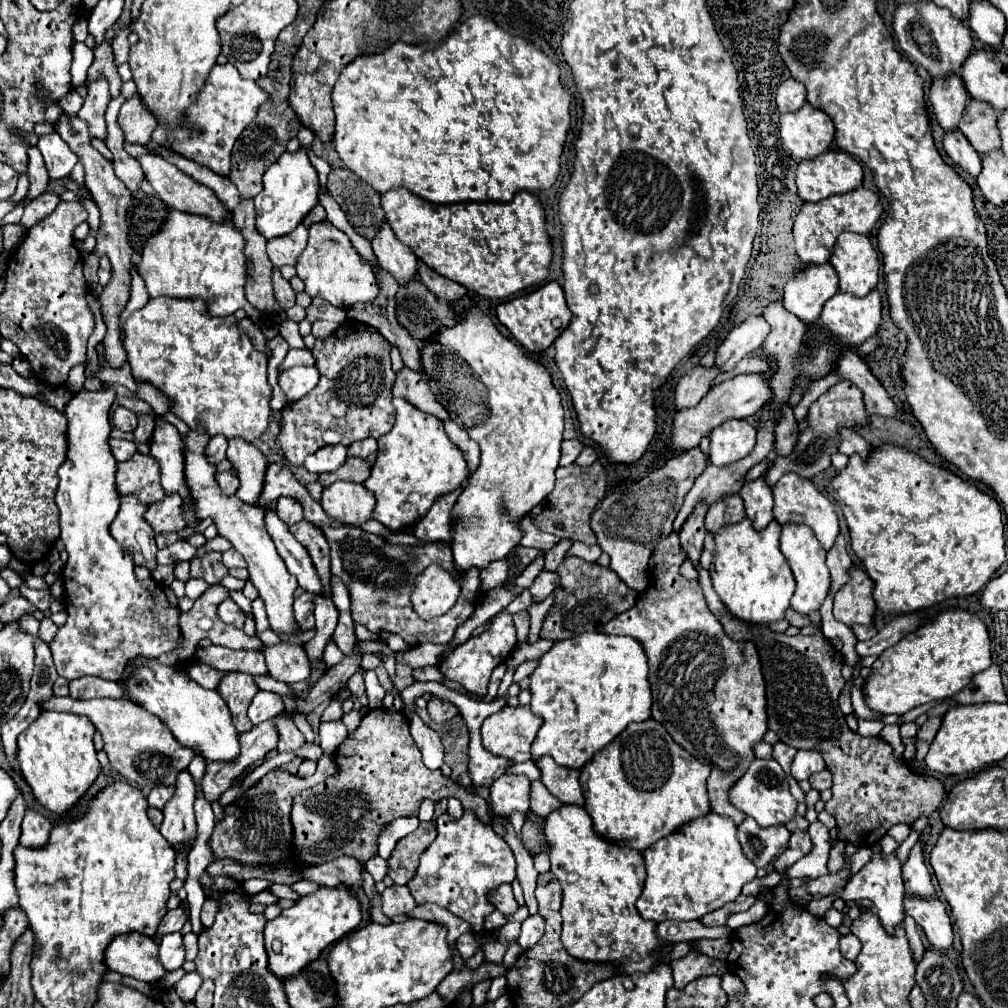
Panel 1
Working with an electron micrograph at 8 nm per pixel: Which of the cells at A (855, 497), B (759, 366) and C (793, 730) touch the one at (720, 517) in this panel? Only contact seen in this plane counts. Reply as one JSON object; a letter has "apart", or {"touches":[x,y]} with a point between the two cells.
{"A":"apart","B":"apart","C":{"touches":[703,520]}}

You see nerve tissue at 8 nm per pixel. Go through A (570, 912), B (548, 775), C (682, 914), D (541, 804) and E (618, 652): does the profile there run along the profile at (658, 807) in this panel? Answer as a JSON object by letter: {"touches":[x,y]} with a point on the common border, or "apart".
{"A":{"touches":[604,837]},"B":{"touches":[581,788]},"C":{"touches":[675,830]},"D":"apart","E":{"touches":[612,740]}}

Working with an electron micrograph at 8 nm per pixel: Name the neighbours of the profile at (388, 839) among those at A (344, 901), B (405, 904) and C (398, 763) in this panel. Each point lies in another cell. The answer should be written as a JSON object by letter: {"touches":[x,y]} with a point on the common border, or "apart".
{"A":"apart","B":"apart","C":{"touches":[388,823]}}

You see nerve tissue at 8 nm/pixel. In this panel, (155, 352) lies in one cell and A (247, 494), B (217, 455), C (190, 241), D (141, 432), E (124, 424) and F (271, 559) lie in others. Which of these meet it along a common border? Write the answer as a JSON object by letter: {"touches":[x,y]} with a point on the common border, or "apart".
{"A":{"touches":[240,439]},"B":{"touches":[219,435]},"C":{"touches":[193,298]},"D":"apart","E":"apart","F":{"touches":[205,434]}}

